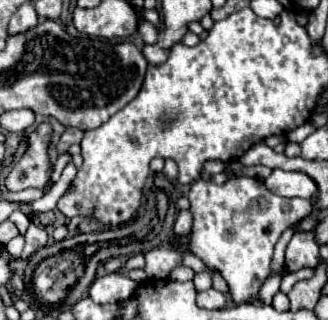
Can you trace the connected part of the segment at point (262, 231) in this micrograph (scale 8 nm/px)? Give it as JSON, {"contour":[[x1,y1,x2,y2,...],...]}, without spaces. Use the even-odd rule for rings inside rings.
{"contour":[[200,177,192,183,188,199,194,217,190,251,228,281,236,303,250,301,252,293,256,293,270,275,274,245,282,231,312,211,308,199,278,197,268,191,258,177,232,177,222,185]]}

